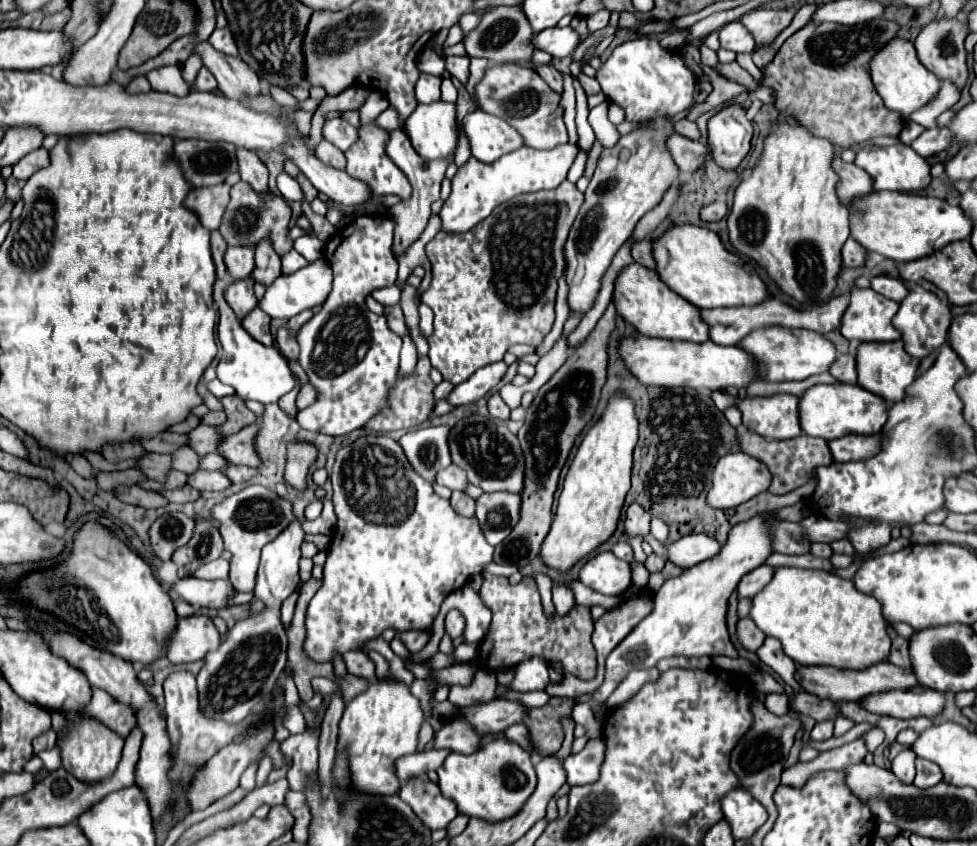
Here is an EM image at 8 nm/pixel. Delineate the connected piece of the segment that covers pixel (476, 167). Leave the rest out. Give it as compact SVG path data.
M563 143L553 149L533 149L533 147L519 147L509 155L503 155L491 165L485 165L477 159L469 159L451 179L451 195L445 201L439 217L441 217L441 231L445 233L461 233L475 227L479 221L491 215L495 207L501 203L521 195L533 193L543 189L555 189L559 183L565 181L569 167L573 165L579 153L577 145Z

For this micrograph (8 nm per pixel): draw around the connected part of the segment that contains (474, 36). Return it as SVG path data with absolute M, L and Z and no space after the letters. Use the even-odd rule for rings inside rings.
M519 5L507 7L491 7L489 11L481 13L481 23L469 31L469 35L463 37L463 45L467 49L469 57L483 57L489 59L491 63L507 63L507 61L517 61L517 63L533 63L533 43L531 43L533 31L529 27L529 21L525 19L525 13L521 11Z

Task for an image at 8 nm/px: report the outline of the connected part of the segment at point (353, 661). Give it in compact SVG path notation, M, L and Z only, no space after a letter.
M349 651L343 655L343 661L351 675L363 679L375 679L375 665L363 651Z

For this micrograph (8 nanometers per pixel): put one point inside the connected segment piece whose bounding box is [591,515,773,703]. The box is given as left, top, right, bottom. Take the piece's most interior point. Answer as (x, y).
(688, 619)

